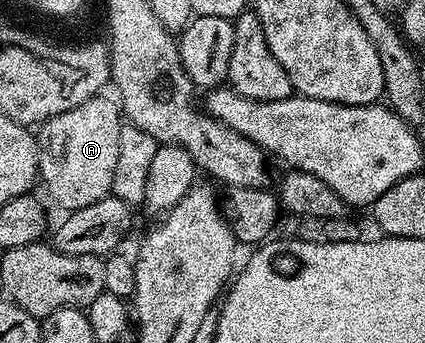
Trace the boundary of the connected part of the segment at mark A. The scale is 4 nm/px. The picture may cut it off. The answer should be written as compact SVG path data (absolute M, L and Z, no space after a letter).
M100 94L81 102L65 114L57 114L38 125L39 180L63 210L93 206L111 192L117 167L118 132L121 109L107 94Z

